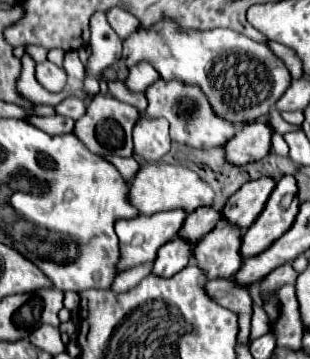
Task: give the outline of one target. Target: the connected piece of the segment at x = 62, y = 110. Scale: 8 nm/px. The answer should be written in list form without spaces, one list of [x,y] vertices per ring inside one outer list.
[[[65,97],[59,105],[55,105],[55,113],[57,115],[63,115],[63,117],[71,117],[71,119],[79,119],[83,113],[87,111],[85,107],[85,101],[79,99],[79,97]]]

